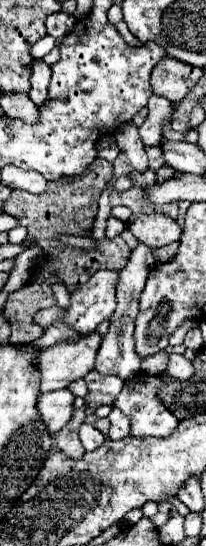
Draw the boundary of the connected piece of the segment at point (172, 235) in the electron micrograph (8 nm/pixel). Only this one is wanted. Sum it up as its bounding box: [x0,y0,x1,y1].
[128,214,180,248]

